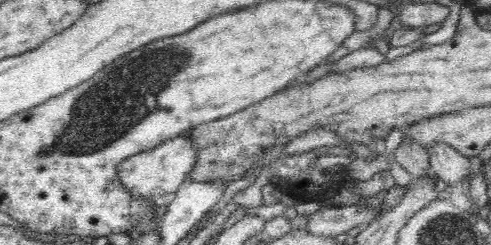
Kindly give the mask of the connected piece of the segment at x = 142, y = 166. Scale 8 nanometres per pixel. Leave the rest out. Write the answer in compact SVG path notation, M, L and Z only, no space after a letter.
M183 133L162 142L159 147L124 159L116 168L118 168L120 182L133 197L160 201L165 195L173 196L179 187L186 182L194 163L196 163L196 147L193 147L189 137Z

